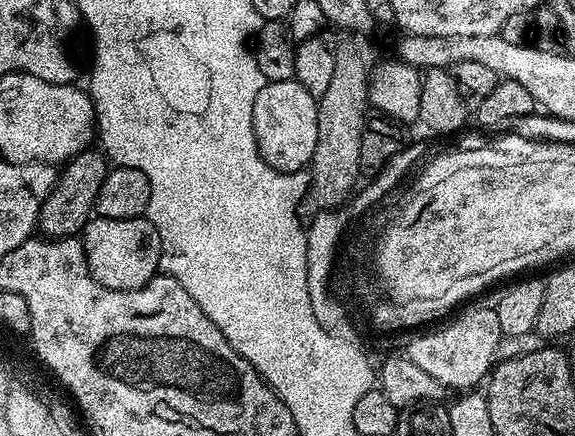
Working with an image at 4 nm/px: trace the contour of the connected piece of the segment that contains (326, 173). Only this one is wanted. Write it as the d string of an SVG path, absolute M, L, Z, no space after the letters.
M343 31L339 35L338 41L333 41L334 63L332 79L328 85L328 90L317 97L318 101L318 137L316 138L316 150L313 158L308 165L308 177L310 188L306 192L304 201L305 207L311 210L337 209L345 205L351 199L355 191L354 183L360 180L358 167L360 166L360 138L363 132L367 131L366 108L370 104L370 78L371 73L368 69L370 64L370 44L366 41L367 37L361 32Z

